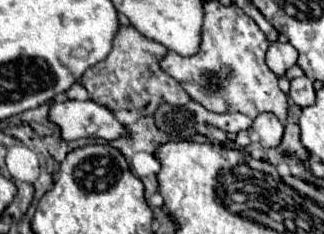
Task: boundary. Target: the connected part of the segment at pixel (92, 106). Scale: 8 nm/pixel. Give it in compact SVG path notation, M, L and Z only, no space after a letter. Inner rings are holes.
M92 100L54 102L50 106L48 120L60 128L60 138L64 142L72 142L78 138L114 140L126 136L124 124L118 122L108 108Z

